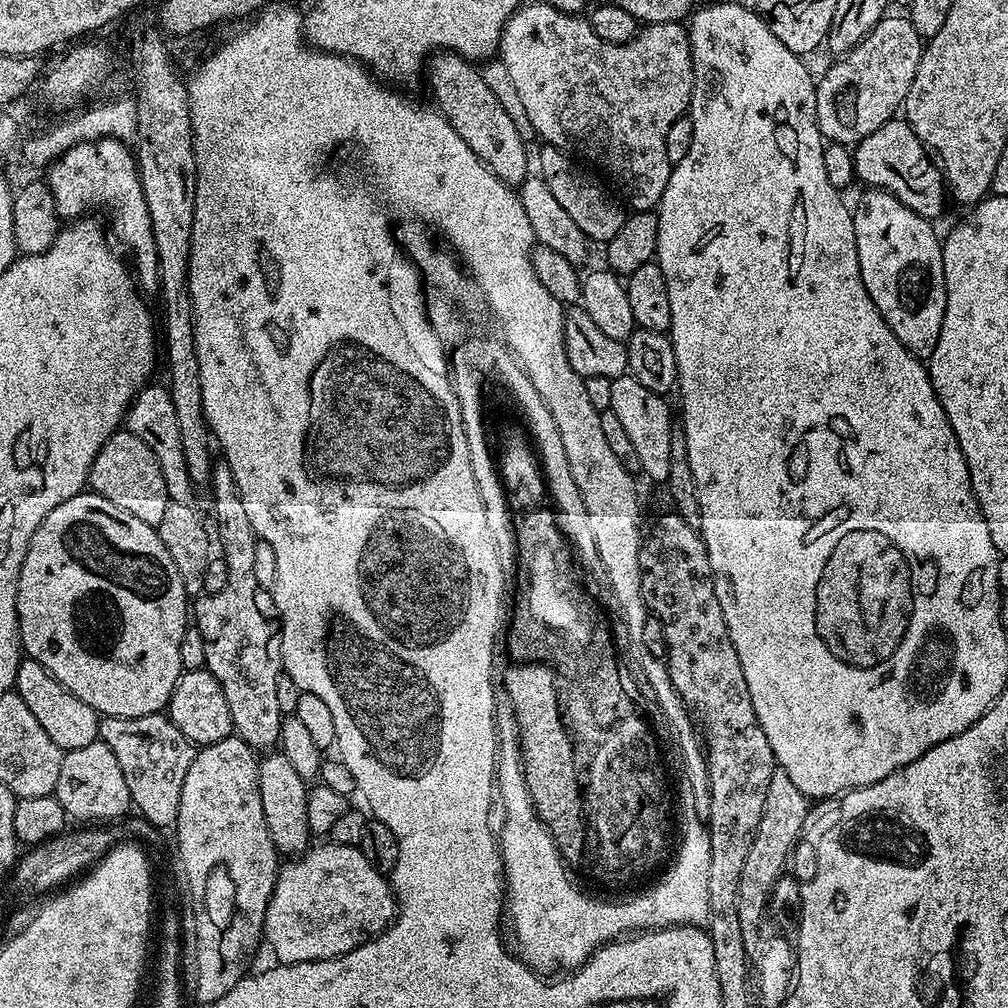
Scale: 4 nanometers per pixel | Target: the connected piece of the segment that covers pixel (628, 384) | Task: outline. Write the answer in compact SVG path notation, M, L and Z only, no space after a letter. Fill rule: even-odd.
M631 374L616 377L610 386L610 411L618 414L626 435L638 453L638 466L643 475L652 480L664 482L670 473L670 436L674 425L674 412L668 409L663 395L654 390L646 390Z

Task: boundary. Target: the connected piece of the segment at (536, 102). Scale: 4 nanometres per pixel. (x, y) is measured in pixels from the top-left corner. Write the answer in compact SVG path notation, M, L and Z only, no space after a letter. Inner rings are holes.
M524 2L517 8L516 13L508 19L502 30L498 60L504 63L504 72L508 75L513 90L516 91L516 100L520 103L520 108L524 111L529 126L544 139L543 143L559 148L561 152L567 152L581 161L589 160L590 163L597 164L612 179L613 185L611 184L611 187L619 193L622 200L622 195L624 195L625 201L623 200L623 203L632 212L650 212L659 205L662 190L666 190L666 182L670 182L670 174L672 173L673 165L670 158L666 158L666 134L670 131L670 126L674 126L674 122L678 122L678 118L685 115L692 107L692 51L688 41L688 30L683 23L646 24L639 30L641 32L637 36L635 33L624 43L603 44L598 34L591 28L588 19L583 15L554 10L554 6L546 6L543 2L536 2L536 4Z

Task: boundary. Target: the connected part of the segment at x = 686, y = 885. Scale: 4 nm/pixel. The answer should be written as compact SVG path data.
M501 723L498 728L495 791L499 803L500 800L504 803L504 816L508 819L504 833L501 831L498 836L506 885L506 924L512 927L512 940L516 943L514 952L521 962L541 974L560 974L579 968L597 948L603 948L625 934L637 930L707 925L710 916L710 834L705 817L698 811L698 802L694 802L696 792L692 783L681 779L680 797L674 800L675 807L676 804L680 807L680 849L676 857L675 852L671 857L672 865L670 860L659 873L660 881L649 883L645 892L629 900L595 900L572 884L568 877L569 865L564 863L548 827L536 816L526 790L518 732L508 724Z

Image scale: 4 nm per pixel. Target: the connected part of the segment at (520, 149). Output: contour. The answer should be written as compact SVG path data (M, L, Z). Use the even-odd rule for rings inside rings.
M443 50L433 52L426 61L426 80L432 87L432 96L436 99L435 111L447 120L448 125L474 150L476 157L485 164L499 180L509 186L519 186L529 179L528 152L524 149L524 140L520 137L520 128L516 120L504 109L496 92L484 81L477 65L455 52Z

